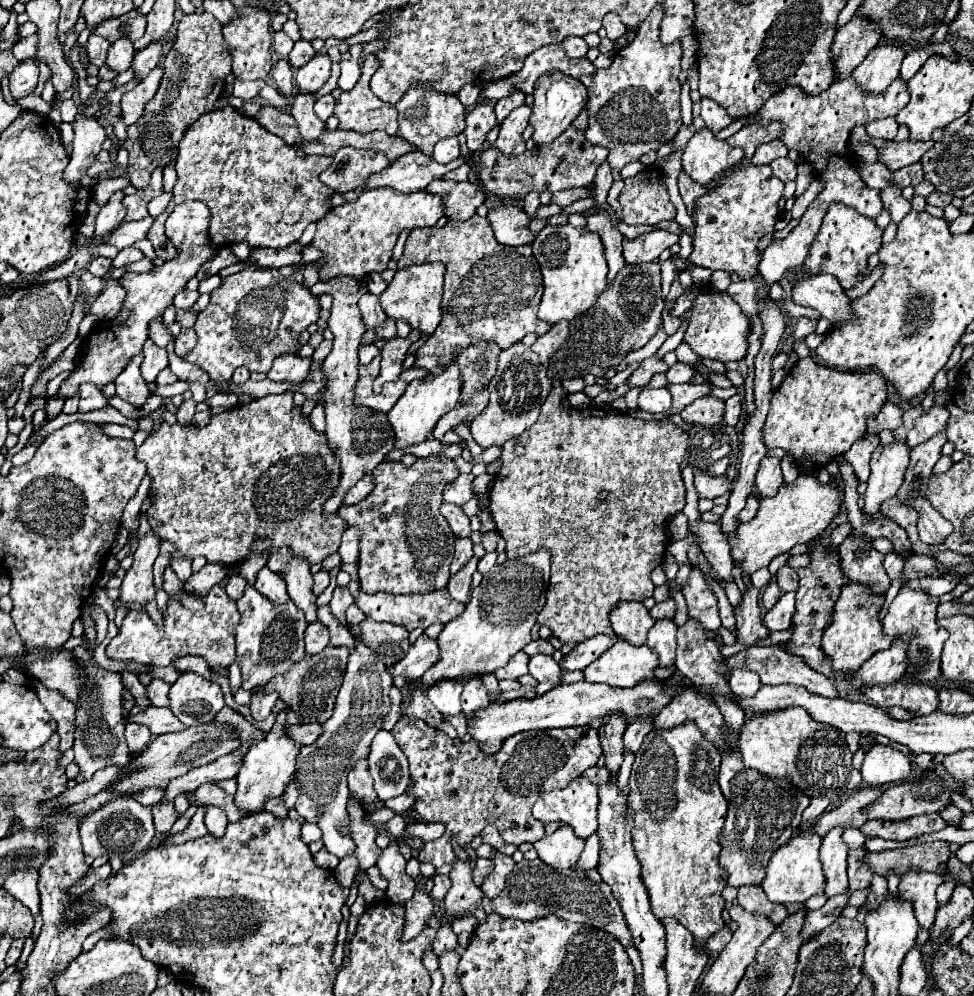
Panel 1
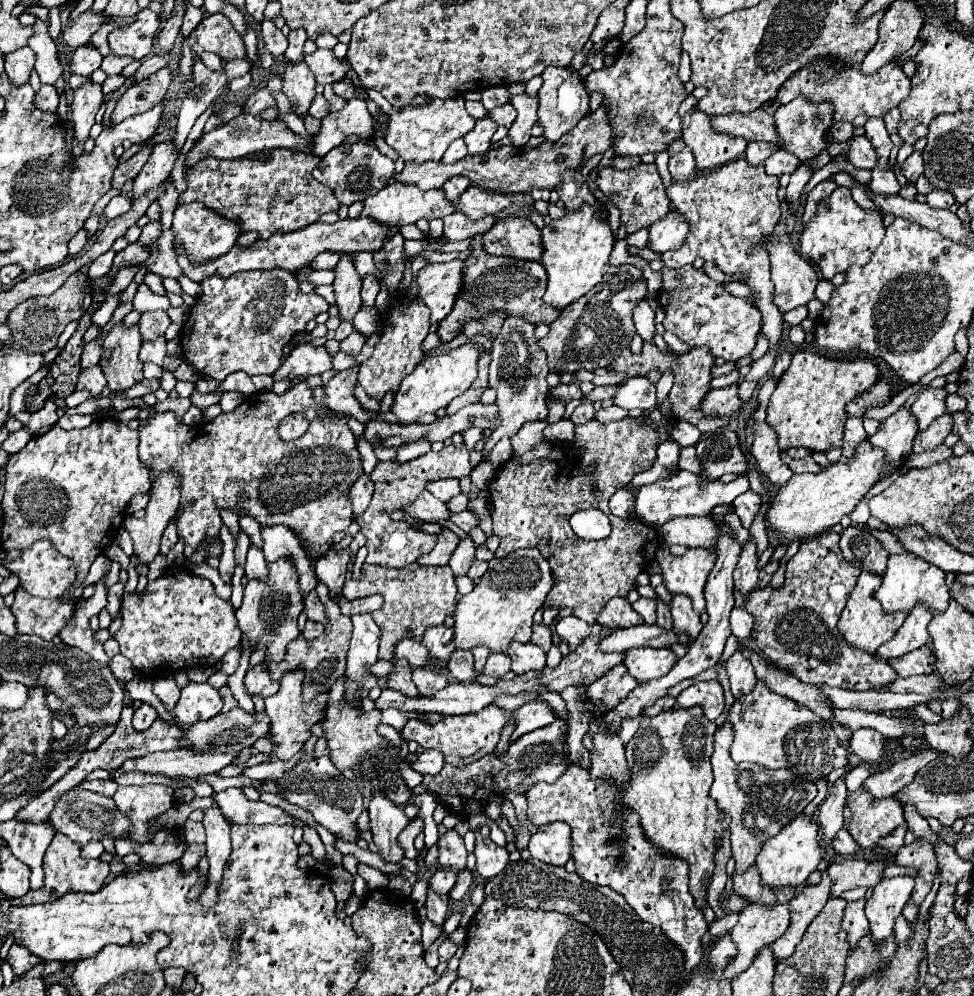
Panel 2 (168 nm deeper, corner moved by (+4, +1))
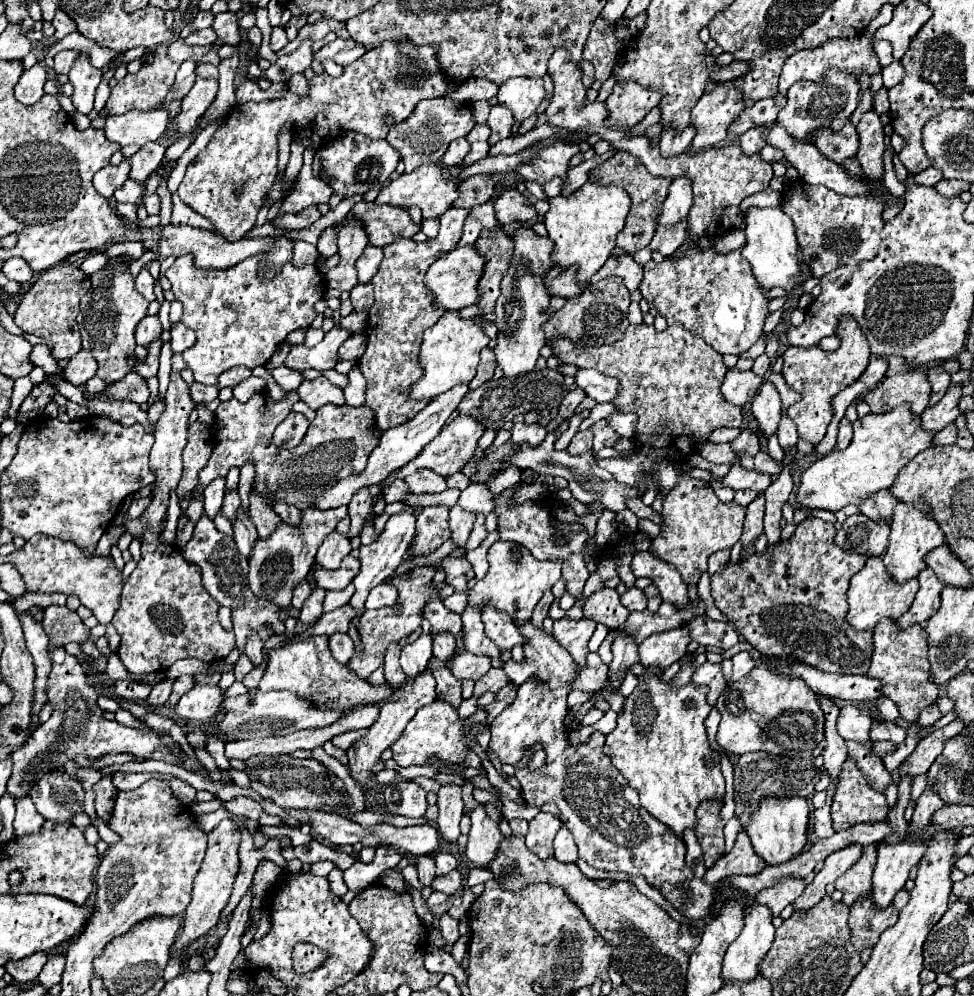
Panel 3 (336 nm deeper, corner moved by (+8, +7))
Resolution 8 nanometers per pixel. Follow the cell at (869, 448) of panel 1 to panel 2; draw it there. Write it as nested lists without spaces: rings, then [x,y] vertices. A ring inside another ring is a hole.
[[[848,418],[846,420],[846,426],[844,426],[844,444],[842,444],[842,454],[844,456],[852,456],[854,450],[856,450],[856,444],[866,440],[868,434],[864,432],[864,426],[862,426],[862,418]]]

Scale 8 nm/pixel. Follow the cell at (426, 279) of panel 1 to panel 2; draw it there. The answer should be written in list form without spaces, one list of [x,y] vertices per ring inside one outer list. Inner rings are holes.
[[[452,260],[446,264],[428,264],[418,274],[418,298],[432,310],[432,322],[442,322],[462,288],[464,260]]]

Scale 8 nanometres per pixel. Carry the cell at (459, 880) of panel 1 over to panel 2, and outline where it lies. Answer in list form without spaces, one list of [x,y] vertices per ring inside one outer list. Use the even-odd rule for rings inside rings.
[[[452,828],[448,830],[440,840],[438,840],[438,862],[440,866],[448,866],[454,870],[464,870],[466,868],[466,848],[464,848],[464,840],[462,836]]]

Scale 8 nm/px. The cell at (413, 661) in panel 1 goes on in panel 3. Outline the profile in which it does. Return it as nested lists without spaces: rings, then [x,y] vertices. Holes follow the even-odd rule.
[[[434,598],[434,600],[430,600],[430,602],[426,604],[426,608],[424,608],[424,618],[432,624],[432,630],[430,630],[432,636],[434,636],[436,632],[452,632],[454,636],[458,636],[460,630],[462,630],[462,620],[460,620],[460,616],[454,614],[454,612],[450,612],[450,610],[446,610],[440,598]]]

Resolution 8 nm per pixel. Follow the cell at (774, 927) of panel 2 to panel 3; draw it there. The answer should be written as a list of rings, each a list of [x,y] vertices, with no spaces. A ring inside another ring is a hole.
[[[784,878],[776,886],[762,890],[754,896],[754,904],[764,904],[770,908],[772,916],[780,916],[780,912],[792,904],[804,890],[804,880],[798,878]]]

